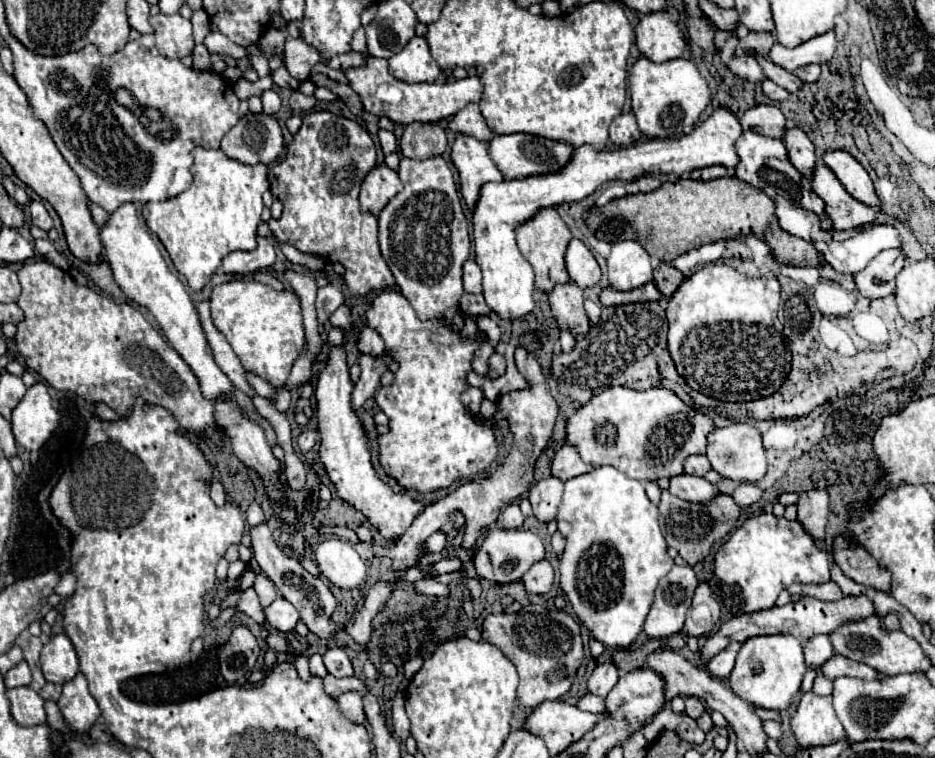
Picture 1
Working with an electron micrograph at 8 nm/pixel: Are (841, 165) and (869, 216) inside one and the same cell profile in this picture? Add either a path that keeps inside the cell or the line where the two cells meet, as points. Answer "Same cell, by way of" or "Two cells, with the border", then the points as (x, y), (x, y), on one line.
Two cells, with the border (822, 159), (839, 179), (839, 182), (843, 184), (845, 190), (855, 200), (878, 209)

